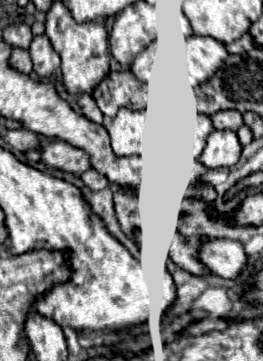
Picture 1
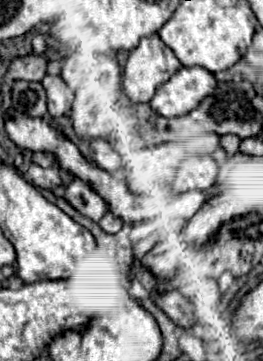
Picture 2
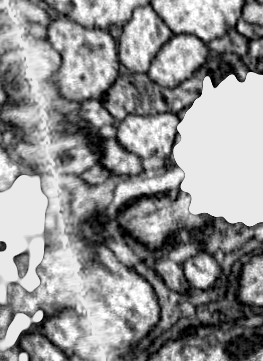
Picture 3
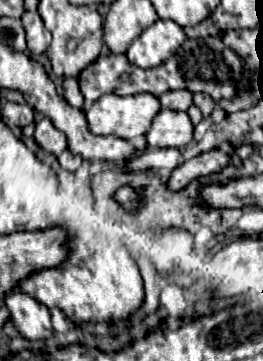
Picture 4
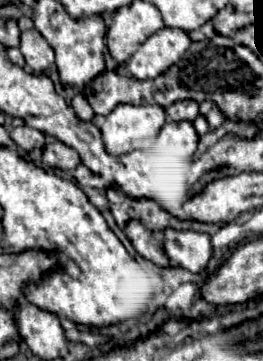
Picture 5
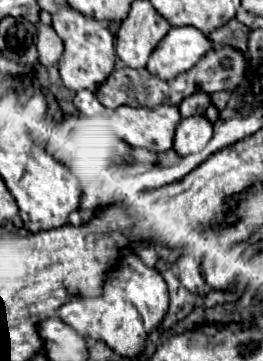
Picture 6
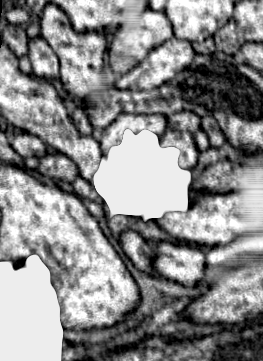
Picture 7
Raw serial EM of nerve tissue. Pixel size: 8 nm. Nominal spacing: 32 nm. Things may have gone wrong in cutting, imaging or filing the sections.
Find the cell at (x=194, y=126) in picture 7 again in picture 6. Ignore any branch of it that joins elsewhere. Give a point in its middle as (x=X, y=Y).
(x=194, y=105)

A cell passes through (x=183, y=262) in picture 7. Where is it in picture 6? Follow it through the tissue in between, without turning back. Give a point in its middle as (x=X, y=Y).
(x=223, y=272)

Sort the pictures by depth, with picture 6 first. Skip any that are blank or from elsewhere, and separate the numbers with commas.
6, 3, 2, 4, 1, 5, 7

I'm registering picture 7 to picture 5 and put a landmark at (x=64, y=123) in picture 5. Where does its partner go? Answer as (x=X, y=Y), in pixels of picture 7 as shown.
(x=66, y=135)

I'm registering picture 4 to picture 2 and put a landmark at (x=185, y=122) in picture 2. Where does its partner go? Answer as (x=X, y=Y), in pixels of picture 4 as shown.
(x=162, y=74)

